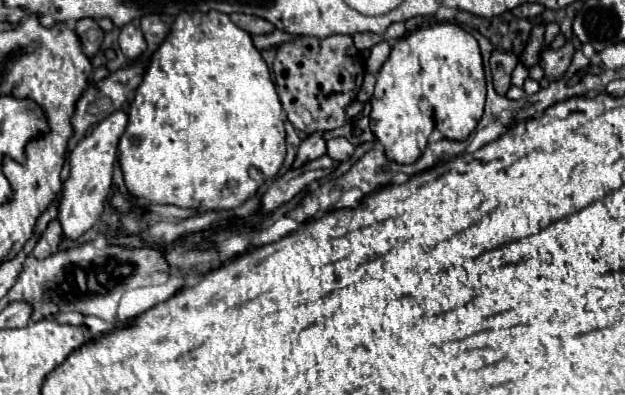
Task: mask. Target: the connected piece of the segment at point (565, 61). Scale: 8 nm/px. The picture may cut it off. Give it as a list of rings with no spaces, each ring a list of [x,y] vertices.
[[[566,42],[560,50],[544,50],[542,52],[542,60],[540,60],[540,66],[544,68],[544,74],[546,78],[552,82],[552,80],[560,80],[564,76],[564,72],[568,70],[570,62],[572,62],[572,56],[574,56],[574,44],[572,42]]]

